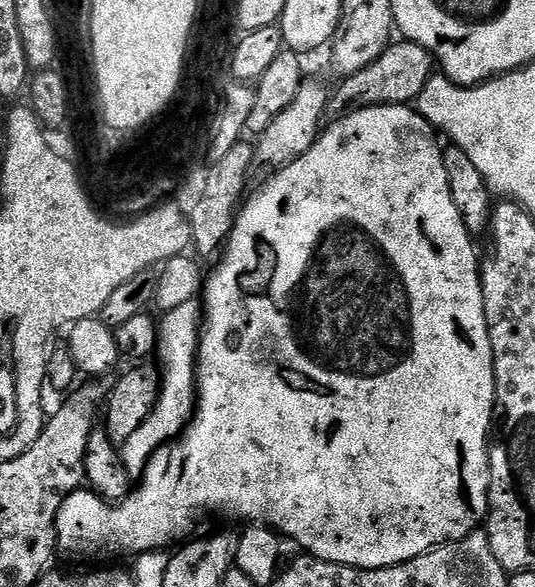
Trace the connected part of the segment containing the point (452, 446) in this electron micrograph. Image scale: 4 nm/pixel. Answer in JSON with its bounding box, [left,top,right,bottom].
[54,105,494,571]

